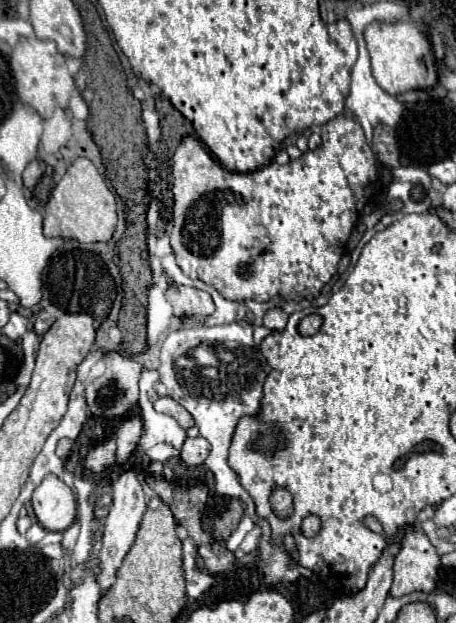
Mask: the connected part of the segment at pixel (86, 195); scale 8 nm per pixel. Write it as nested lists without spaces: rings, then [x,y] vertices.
[[[78,158],[70,164],[52,194],[44,212],[44,236],[48,238],[74,238],[78,242],[108,242],[116,230],[116,198],[106,182],[94,170],[88,158]]]

